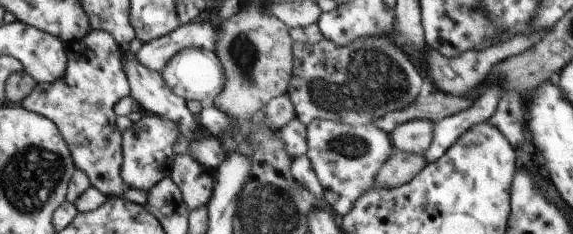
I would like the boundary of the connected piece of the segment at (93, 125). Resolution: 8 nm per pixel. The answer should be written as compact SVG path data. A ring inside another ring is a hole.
M93 29L78 41L64 43L67 64L64 74L51 83L36 83L33 92L21 106L35 114L45 115L58 125L69 144L74 162L97 188L107 197L121 197L126 187L121 178L123 164L122 133L115 124L114 106L130 94L130 86L123 70L123 50L115 38L105 30Z

